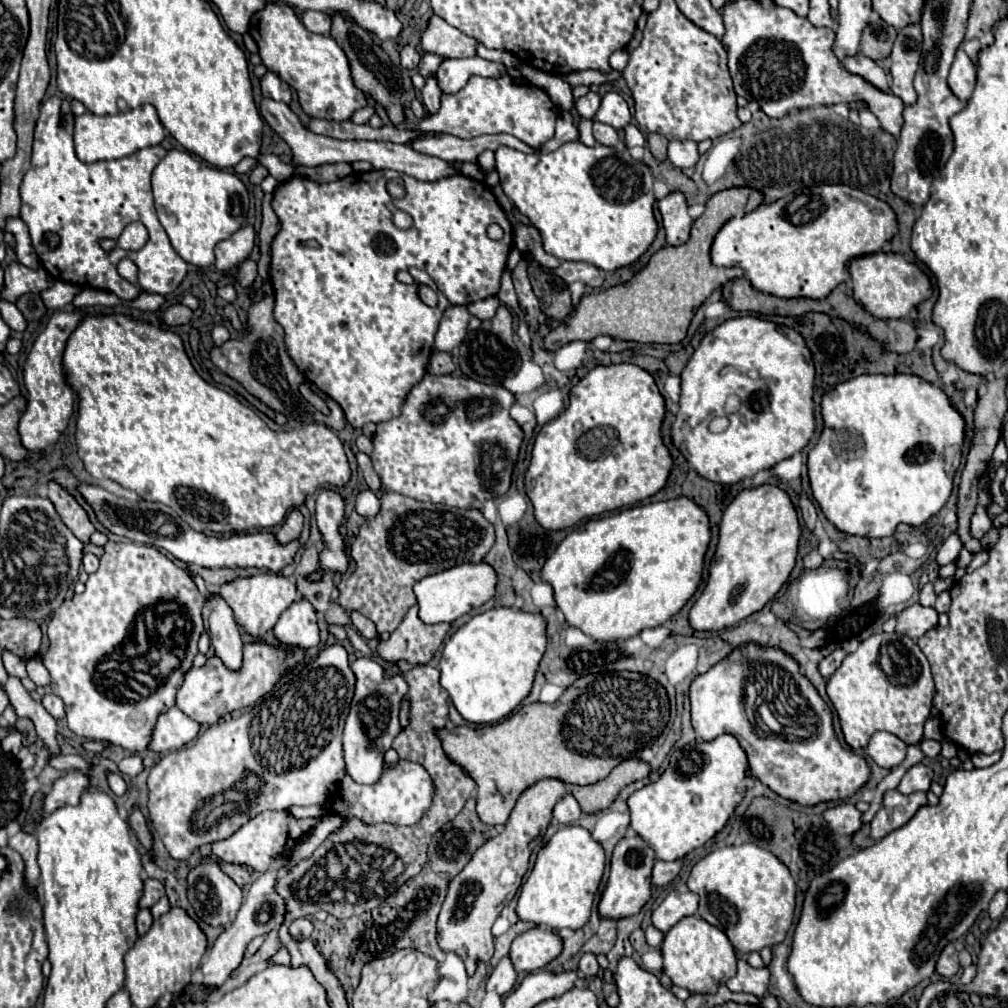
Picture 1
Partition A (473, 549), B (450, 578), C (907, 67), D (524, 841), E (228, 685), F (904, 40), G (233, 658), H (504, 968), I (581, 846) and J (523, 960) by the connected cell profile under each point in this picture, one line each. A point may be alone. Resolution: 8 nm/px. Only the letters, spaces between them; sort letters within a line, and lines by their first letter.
A
B
C F
D
E
G
H
I
J

